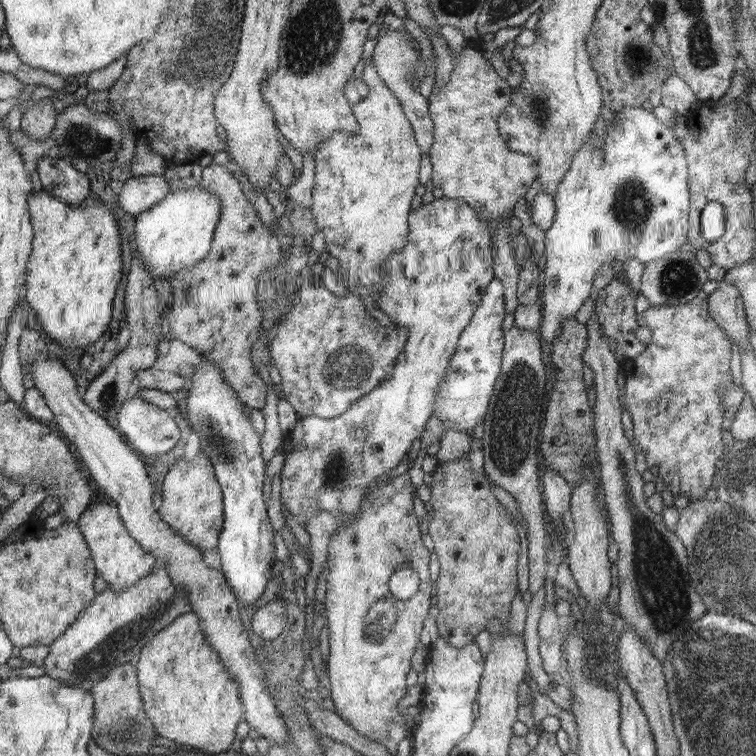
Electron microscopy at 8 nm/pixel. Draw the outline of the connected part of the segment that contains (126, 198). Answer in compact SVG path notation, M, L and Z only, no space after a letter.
M164 175L130 177L116 189L117 202L124 211L135 216L152 208L170 193L170 185Z

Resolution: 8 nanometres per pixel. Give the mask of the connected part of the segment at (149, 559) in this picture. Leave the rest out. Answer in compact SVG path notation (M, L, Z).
M96 502L82 514L77 526L92 551L97 575L102 576L111 589L130 589L140 581L140 578L146 577L153 570L157 559L129 534L128 528L121 522L118 508L113 503Z

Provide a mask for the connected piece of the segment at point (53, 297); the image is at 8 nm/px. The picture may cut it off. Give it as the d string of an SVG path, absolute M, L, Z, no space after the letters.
M44 190L28 198L28 210L33 226L32 251L26 263L26 303L36 312L36 328L60 342L61 348L86 346L106 334L113 320L112 300L122 278L122 234L116 216L104 206L99 195L90 192L80 206L62 202Z

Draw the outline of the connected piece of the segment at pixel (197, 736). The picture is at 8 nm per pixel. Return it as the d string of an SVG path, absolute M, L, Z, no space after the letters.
M191 610L181 614L170 626L166 626L167 628L153 641L148 642L139 653L137 677L140 679L140 691L144 697L146 714L149 714L159 736L178 744L200 748L206 754L213 755L230 751L243 708L238 682L234 679L234 674L226 669L218 651L209 644L200 622L201 618Z

